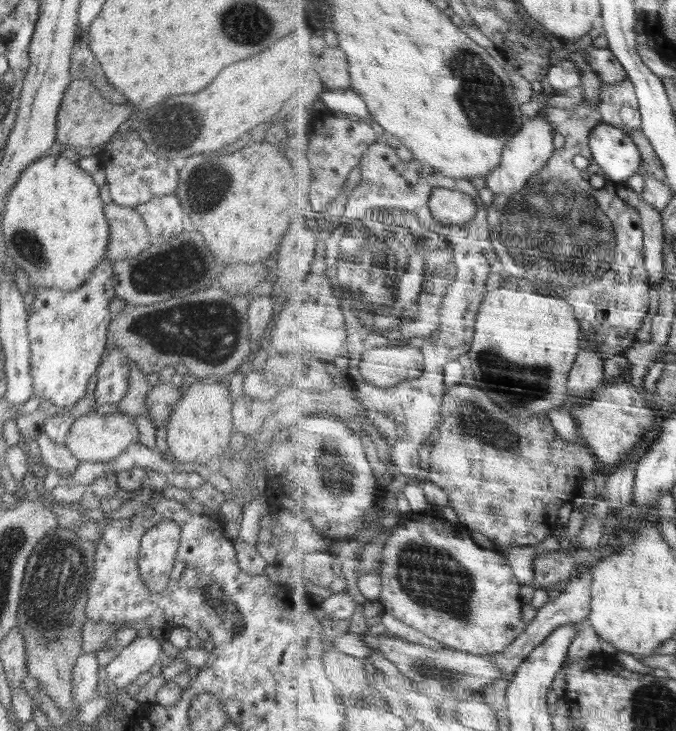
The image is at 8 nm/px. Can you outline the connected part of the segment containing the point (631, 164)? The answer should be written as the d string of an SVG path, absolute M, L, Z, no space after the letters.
M602 121L591 136L594 166L623 185L643 168L643 151L627 129Z

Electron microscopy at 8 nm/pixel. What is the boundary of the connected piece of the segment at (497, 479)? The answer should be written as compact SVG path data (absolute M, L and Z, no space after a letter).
M474 382L450 388L443 410L444 423L438 428L440 438L432 444L429 478L449 495L458 523L470 536L487 536L504 548L537 545L550 538L558 528L560 510L576 498L582 482L602 466L589 446L564 440L547 415L536 416L531 422L516 420Z

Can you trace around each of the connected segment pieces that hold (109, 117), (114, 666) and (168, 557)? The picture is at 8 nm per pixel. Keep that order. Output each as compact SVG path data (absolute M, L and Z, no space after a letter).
M73 79L68 85L64 98L59 106L56 127L56 140L73 149L93 148L105 142L116 133L124 122L132 119L130 108L112 104L102 98L92 84L84 80Z
M152 636L136 637L130 644L119 648L119 655L105 667L107 680L116 687L132 684L138 676L148 671L156 671L161 660L161 643Z
M161 521L146 531L139 548L139 575L152 592L160 592L168 584L179 547L180 527Z

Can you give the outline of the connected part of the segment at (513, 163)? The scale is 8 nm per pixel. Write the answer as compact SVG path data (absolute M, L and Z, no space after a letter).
M538 114L530 118L523 126L523 129L508 141L499 168L487 177L488 188L495 195L509 194L509 196L514 196L522 192L528 182L537 177L548 164L548 161L555 156L554 132L556 131L555 126L548 120L548 117Z

